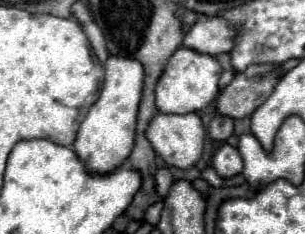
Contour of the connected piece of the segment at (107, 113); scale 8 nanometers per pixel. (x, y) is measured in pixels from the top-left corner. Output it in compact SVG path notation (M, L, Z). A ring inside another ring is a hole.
M130 57L126 59L129 63L128 69L90 107L88 115L80 123L80 129L74 141L74 151L90 173L108 173L120 167L128 159L134 145L136 115L138 115L138 103L142 99L142 85L144 85L144 67L140 61L134 61Z

